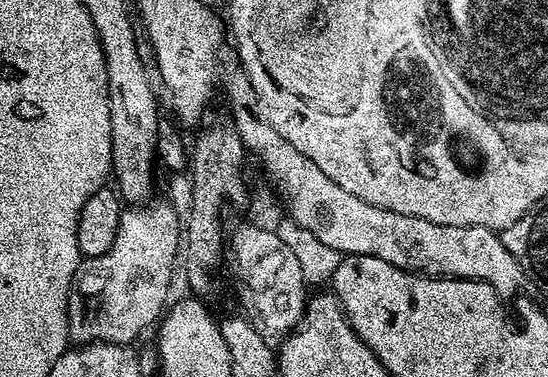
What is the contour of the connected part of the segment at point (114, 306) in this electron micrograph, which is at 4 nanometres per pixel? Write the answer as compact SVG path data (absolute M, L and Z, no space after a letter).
M154 201L149 203L138 203L133 207L126 207L122 210L122 218L120 219L120 227L116 227L116 239L112 239L112 247L108 247L108 251L104 251L104 255L96 255L95 257L87 257L79 260L78 270L74 272L74 278L70 284L70 294L66 300L66 318L68 319L68 331L70 332L69 340L75 346L80 345L130 345L134 340L155 322L163 316L164 310L167 308L168 300L166 296L170 293L170 280L174 277L174 256L180 253L180 213L173 209L166 201Z

